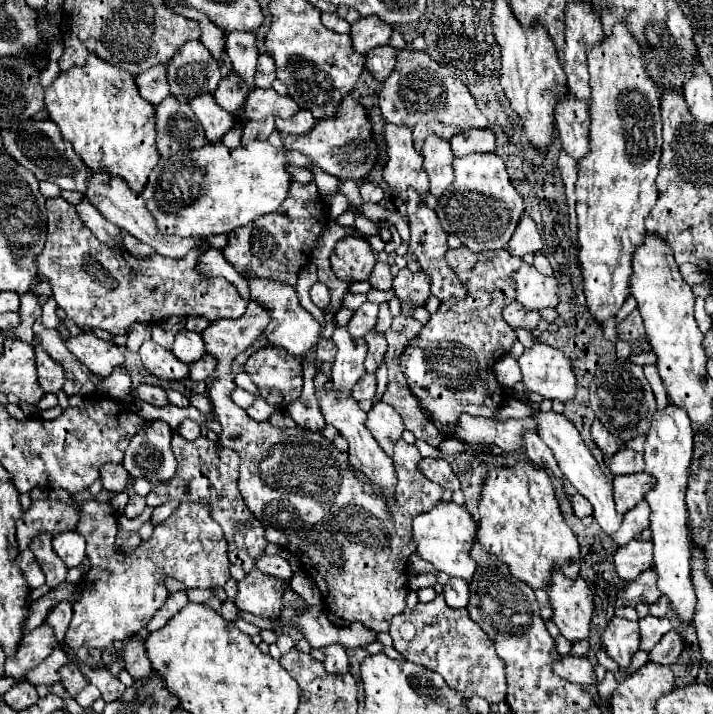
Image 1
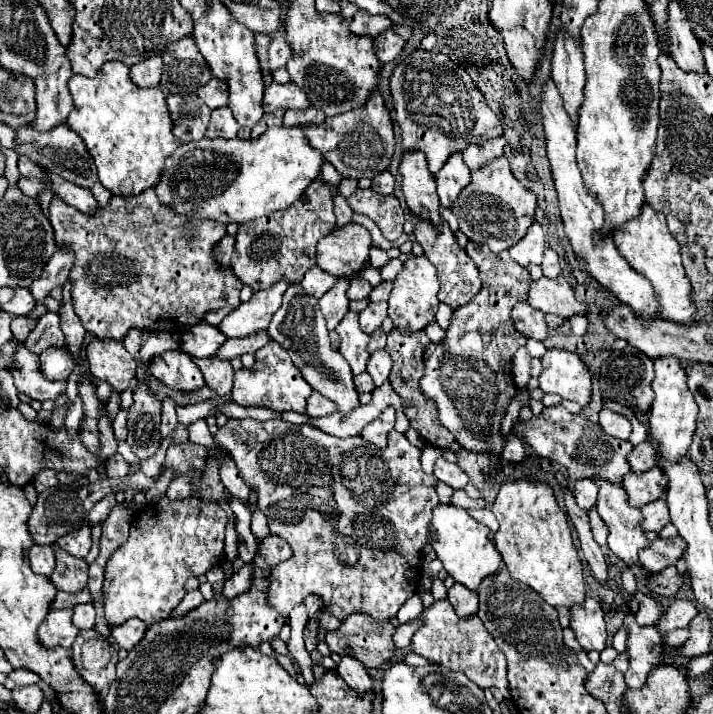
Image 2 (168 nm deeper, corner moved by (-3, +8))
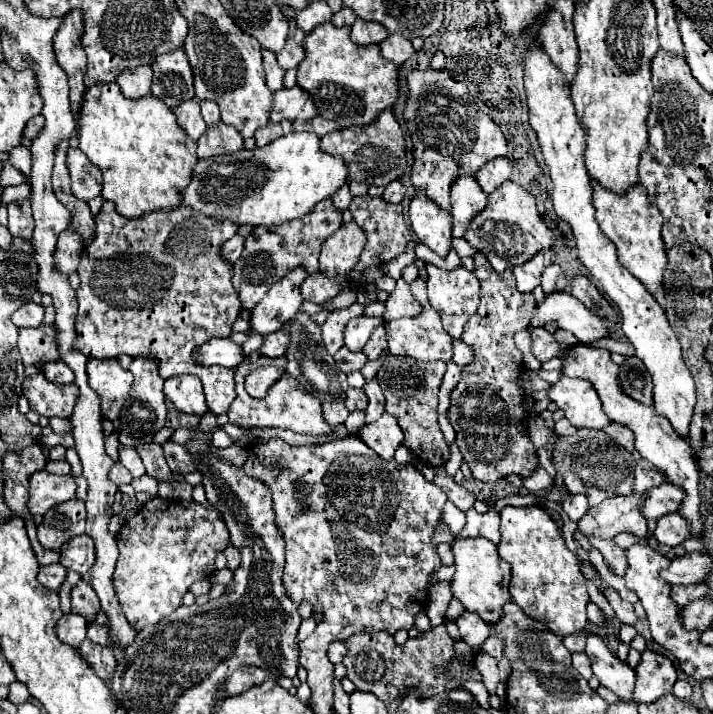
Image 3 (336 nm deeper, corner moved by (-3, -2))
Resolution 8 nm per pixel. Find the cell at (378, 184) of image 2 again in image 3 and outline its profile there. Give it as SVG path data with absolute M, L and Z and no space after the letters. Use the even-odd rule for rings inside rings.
M393 180L389 186L385 186L385 192L383 192L381 198L385 202L401 202L403 194L405 194L405 188L403 188L401 180Z

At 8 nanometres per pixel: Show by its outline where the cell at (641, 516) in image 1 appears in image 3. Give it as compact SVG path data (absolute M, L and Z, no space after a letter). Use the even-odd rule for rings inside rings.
M665 514L663 518L657 518L653 536L659 540L659 544L679 546L685 538L689 538L689 528L685 526L685 518L679 514Z

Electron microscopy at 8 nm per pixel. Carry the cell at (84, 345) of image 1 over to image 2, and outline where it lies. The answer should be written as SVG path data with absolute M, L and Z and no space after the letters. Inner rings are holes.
M91 340L85 348L89 370L97 380L111 384L115 392L131 388L137 362L119 340Z

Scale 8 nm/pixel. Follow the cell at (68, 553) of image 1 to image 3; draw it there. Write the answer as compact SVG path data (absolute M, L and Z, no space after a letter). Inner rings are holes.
M87 534L69 540L61 550L61 564L67 570L79 572L81 576L93 566L93 562L95 562L95 548L93 540Z

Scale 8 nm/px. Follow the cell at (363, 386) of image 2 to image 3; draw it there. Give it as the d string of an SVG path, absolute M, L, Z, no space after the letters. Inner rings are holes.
M349 388L347 398L345 398L345 406L349 408L349 412L365 410L367 408L367 396L365 396L363 388Z

